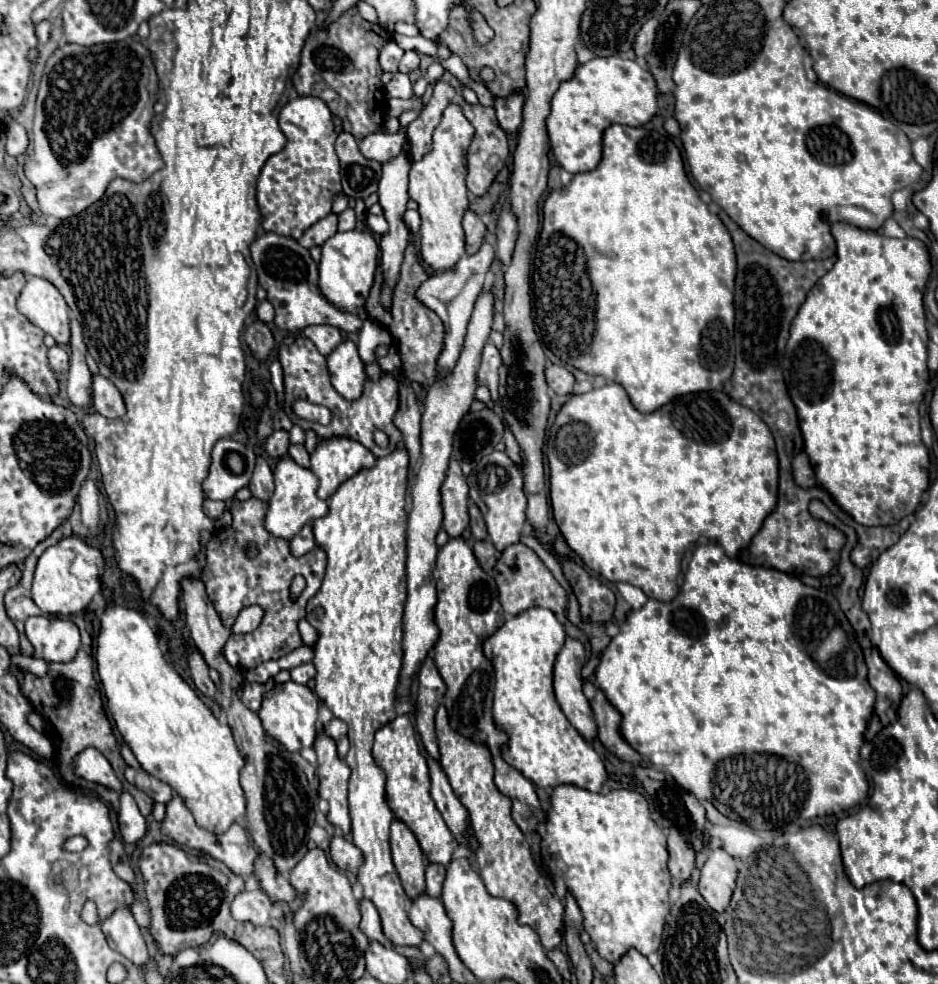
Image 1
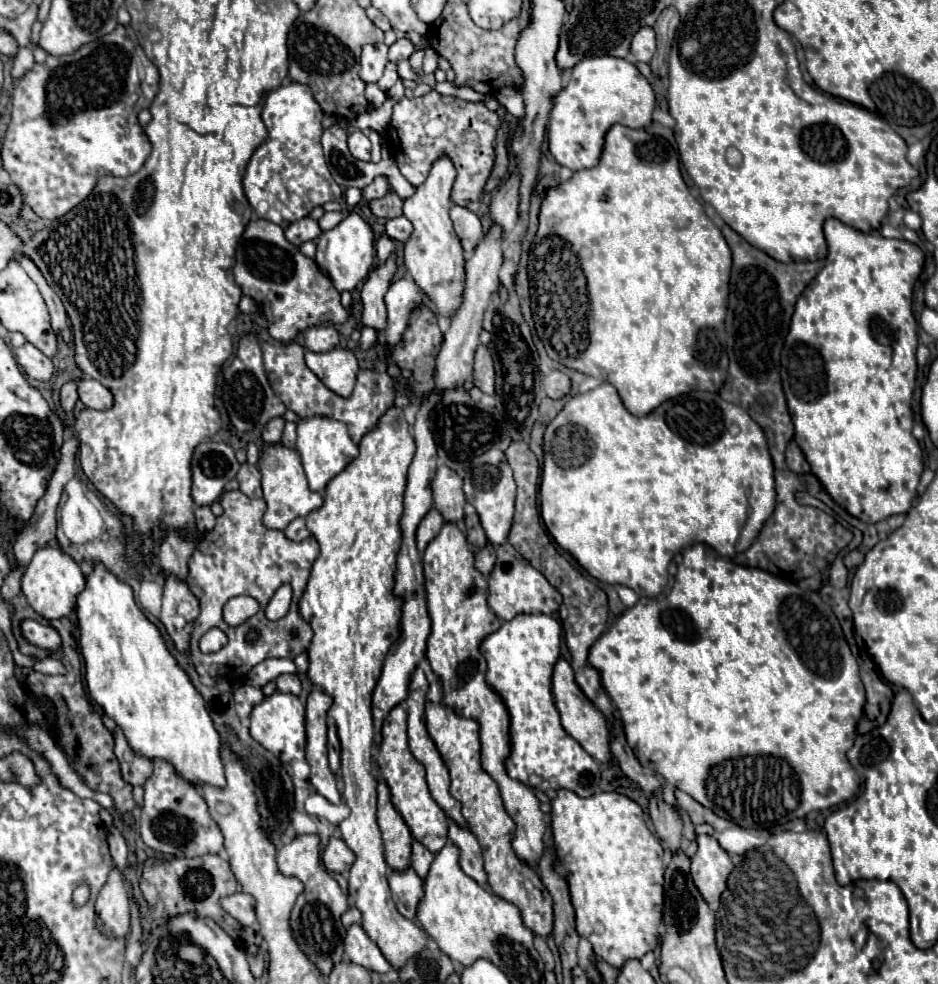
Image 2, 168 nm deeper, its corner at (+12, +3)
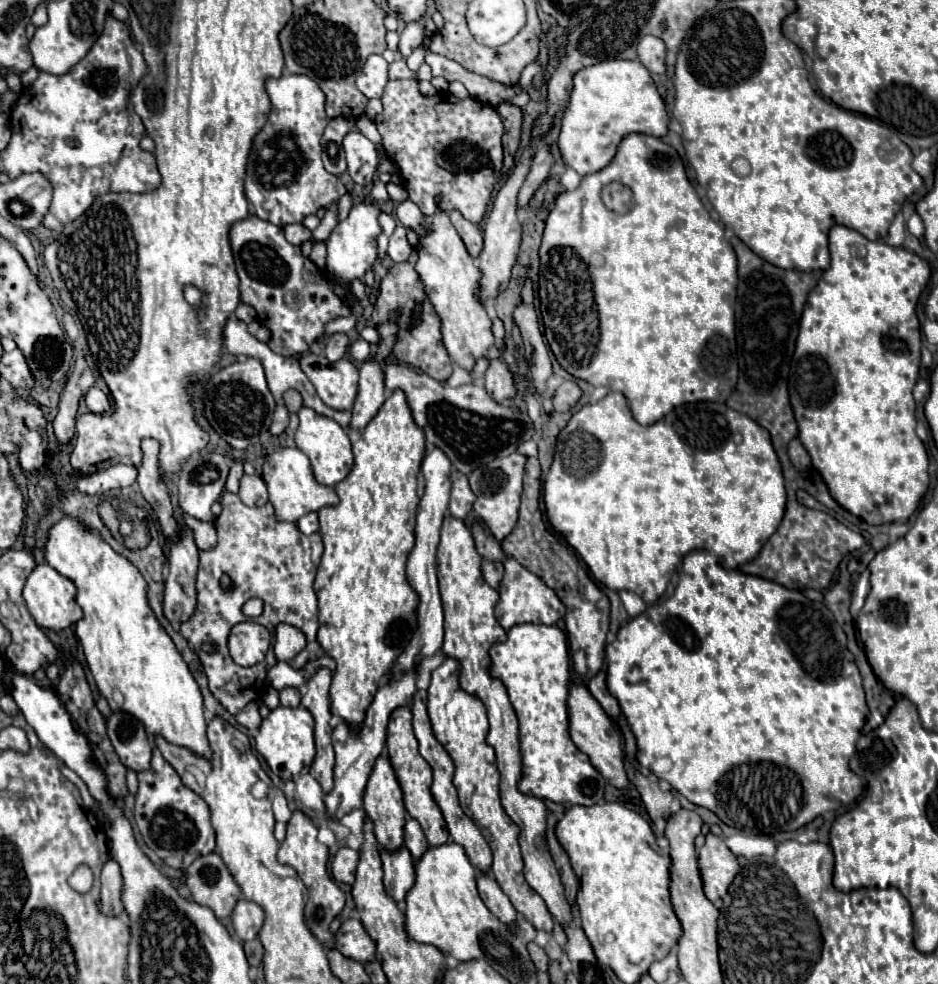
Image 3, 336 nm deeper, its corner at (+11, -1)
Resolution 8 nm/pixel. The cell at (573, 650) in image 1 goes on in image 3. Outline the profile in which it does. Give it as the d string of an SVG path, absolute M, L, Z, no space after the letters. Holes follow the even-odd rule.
M571 685L569 693L569 731L571 739L577 745L579 751L589 755L591 765L617 789L627 789L629 779L623 769L623 741L621 741L621 731L615 731L611 719L603 711L603 707L593 699L593 695L581 687L581 685Z

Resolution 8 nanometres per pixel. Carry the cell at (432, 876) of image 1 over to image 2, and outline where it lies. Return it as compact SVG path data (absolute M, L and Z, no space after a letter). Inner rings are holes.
M418 841L412 843L412 869L418 873L420 879L426 879L432 859L434 859L434 853L430 853L422 843Z

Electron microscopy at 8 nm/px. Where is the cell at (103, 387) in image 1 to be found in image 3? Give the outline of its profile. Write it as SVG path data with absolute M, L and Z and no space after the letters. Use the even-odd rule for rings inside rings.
M91 387L87 393L85 393L85 405L91 413L109 413L111 411L111 403L109 403L109 397L99 389L99 387Z

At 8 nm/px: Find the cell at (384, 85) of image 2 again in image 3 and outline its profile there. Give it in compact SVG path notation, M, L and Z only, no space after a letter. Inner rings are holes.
M397 59L389 65L389 79L417 79L417 73L407 67L405 59Z

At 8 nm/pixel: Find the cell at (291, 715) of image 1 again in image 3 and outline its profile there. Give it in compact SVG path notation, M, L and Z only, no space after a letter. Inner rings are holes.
M277 707L263 719L259 735L255 737L257 753L267 761L269 769L279 775L283 781L295 779L301 773L307 773L315 759L315 741L313 741L313 717L305 707Z

